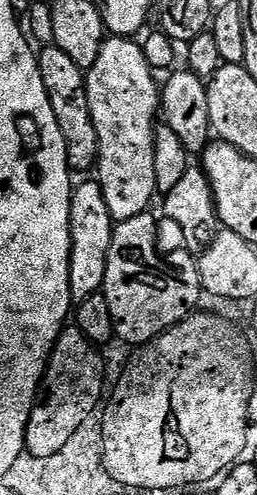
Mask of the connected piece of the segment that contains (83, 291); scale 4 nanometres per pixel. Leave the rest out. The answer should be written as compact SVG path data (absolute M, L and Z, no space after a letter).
M77 182L72 188L70 201L70 293L79 301L91 295L101 294L106 277L106 261L110 253L114 220L110 209L106 209L106 197L99 182Z

